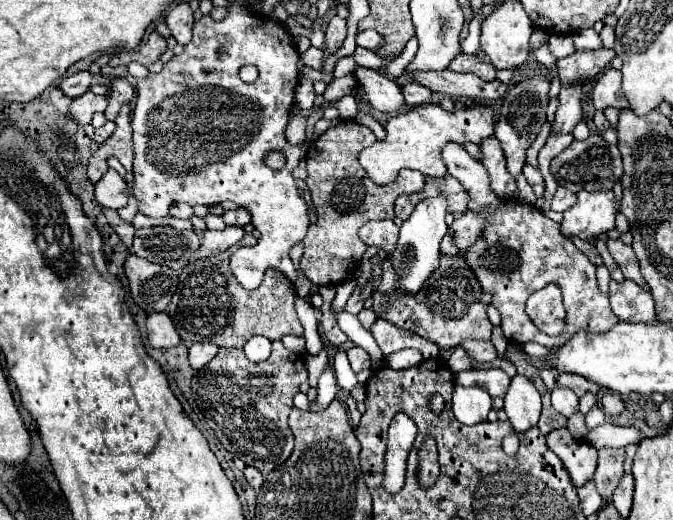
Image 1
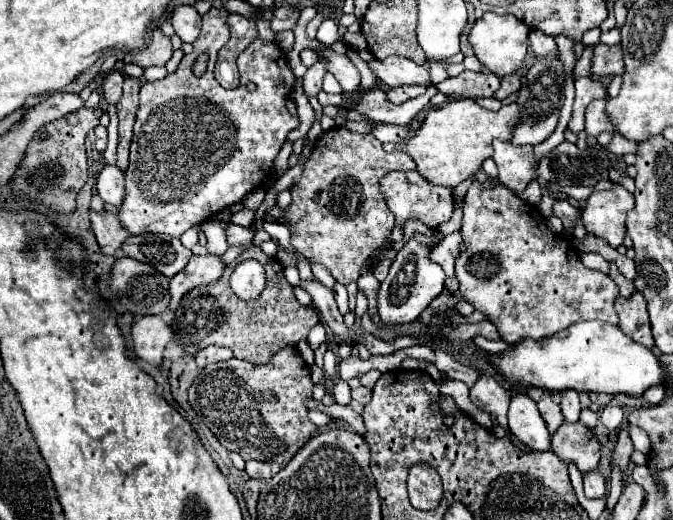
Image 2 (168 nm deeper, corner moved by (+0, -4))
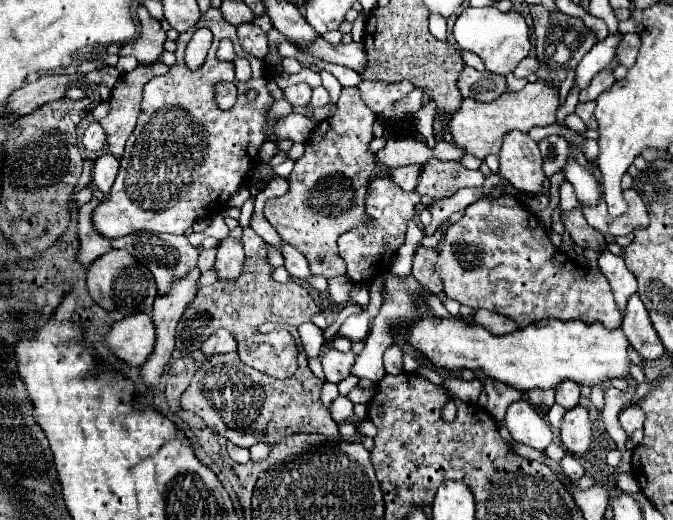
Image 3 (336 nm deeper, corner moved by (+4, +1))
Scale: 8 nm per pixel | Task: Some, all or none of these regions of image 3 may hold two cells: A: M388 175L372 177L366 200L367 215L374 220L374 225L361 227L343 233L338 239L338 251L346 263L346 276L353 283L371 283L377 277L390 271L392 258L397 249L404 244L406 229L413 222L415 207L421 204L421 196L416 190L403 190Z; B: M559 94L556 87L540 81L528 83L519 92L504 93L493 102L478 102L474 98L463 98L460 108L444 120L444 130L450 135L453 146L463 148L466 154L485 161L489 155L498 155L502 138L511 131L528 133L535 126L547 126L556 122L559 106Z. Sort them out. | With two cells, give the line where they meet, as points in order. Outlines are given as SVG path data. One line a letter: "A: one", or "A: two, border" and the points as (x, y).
A: one
B: one

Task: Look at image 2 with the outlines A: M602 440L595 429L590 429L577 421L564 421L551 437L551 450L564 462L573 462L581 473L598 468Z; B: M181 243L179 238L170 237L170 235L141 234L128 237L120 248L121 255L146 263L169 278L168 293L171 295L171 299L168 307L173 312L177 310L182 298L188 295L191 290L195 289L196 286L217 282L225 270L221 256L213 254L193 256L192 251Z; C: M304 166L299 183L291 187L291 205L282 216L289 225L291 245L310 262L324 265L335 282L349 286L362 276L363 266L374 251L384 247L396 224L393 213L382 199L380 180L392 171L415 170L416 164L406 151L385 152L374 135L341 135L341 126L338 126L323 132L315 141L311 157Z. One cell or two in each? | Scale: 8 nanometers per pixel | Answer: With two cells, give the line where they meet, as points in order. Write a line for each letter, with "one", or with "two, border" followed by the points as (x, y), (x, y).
A: one
B: two, border (192, 255), (185, 267), (169, 278)
C: one

